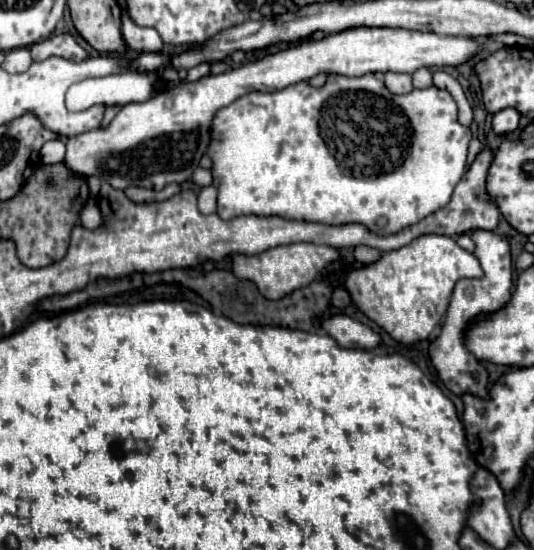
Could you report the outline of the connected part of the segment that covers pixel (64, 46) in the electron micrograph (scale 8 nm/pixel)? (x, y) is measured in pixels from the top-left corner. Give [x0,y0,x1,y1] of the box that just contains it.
[31,35,87,61]

